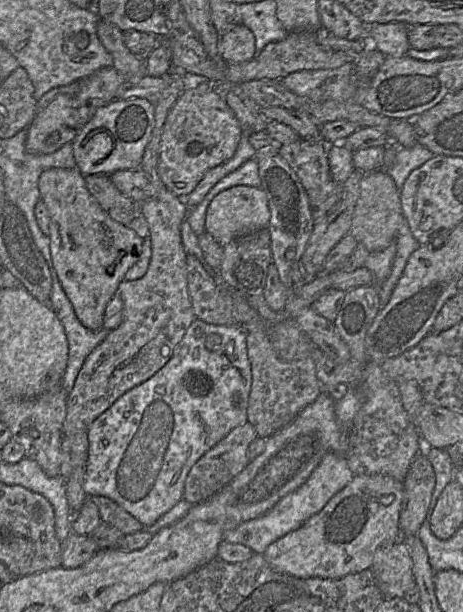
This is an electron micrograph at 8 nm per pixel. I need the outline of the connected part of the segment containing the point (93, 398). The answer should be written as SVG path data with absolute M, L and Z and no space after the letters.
M172 67L169 73L171 73L171 84L162 92L158 101L153 104L155 108L155 123L140 165L140 169L145 172L152 187L152 195L139 203L140 214L145 217L149 225L149 240L152 248L150 263L147 272L142 278L134 281L123 280L118 286L116 294L123 301L123 320L86 357L77 375L67 399L67 413L63 424L63 435L66 436L87 433L93 421L106 411L120 396L144 383L157 373L170 360L176 346L196 319L187 285L187 253L181 237L181 226L190 208L183 199L177 198L167 189L158 173L160 140L164 121L169 109L187 87L187 75L184 72Z

